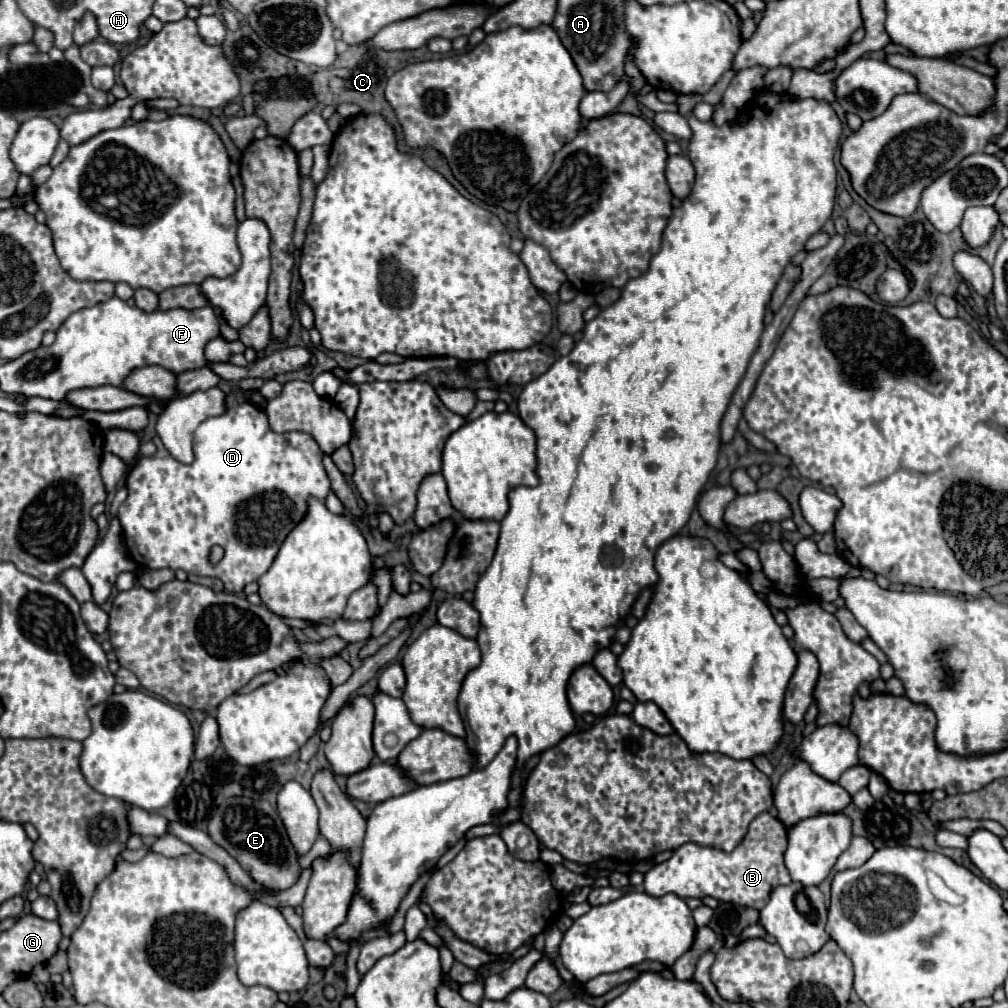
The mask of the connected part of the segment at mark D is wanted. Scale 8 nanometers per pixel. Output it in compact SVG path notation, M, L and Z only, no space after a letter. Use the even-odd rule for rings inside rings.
M239 403L231 409L227 409L227 413L219 415L219 417L211 417L207 421L201 423L199 431L197 431L197 441L195 441L195 461L191 465L185 465L185 463L179 463L175 457L171 457L171 453L165 449L165 445L161 443L159 437L153 437L153 443L157 447L157 453L153 457L141 457L137 461L137 465L131 469L131 473L127 475L127 499L125 503L119 507L119 521L121 521L121 527L123 527L123 537L125 537L125 543L127 543L127 549L129 549L129 555L131 559L135 559L137 565L145 565L145 567L151 567L151 569L163 569L163 567L169 567L173 571L177 569L183 569L187 573L195 573L195 575L207 575L207 577L217 577L223 581L225 585L225 591L229 593L239 593L243 591L243 587L249 583L249 581L257 581L275 561L275 555L281 547L281 543L285 541L285 537L303 521L303 517L307 515L307 507L309 507L309 499L315 497L315 499L325 499L329 495L329 477L325 473L325 467L323 467L323 461L321 461L321 449L319 445L313 441L311 435L307 433L299 433L299 431L289 431L289 433L273 433L269 429L269 423L267 423L267 415L253 403ZM213 545L221 545L225 549L225 555L223 559L215 565L209 561L209 555L211 555L211 547Z

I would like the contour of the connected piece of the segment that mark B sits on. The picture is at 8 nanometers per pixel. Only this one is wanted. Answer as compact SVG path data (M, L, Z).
M761 813L751 821L745 839L735 851L725 853L713 847L685 843L673 851L671 859L657 863L645 873L643 889L651 897L675 893L683 899L687 897L703 899L709 895L725 903L763 909L767 903L767 895L773 887L791 883L789 871L783 863L785 849L787 849L787 829L779 819L771 817L769 813Z

